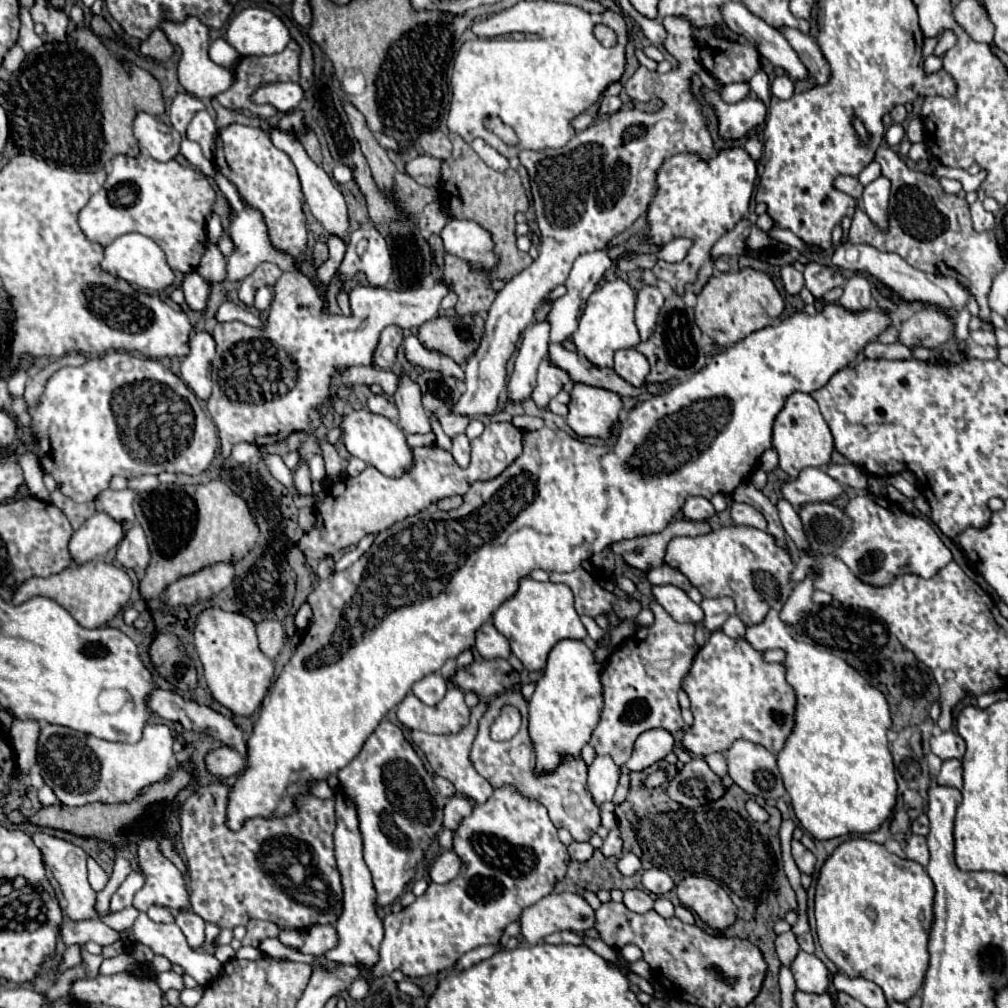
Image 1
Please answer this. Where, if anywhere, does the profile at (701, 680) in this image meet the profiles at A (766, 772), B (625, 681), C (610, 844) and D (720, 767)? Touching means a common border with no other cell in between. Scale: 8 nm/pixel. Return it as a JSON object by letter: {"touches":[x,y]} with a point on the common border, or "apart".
{"A":{"touches":[751,742]},"B":{"touches":[689,668]},"C":"apart","D":{"touches":[714,752]}}

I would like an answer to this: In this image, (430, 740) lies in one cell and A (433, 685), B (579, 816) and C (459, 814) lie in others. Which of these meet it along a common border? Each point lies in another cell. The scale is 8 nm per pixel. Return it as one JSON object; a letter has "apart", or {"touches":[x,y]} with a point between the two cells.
{"A":"apart","B":{"touches":[471,748]},"C":{"touches":[465,796]}}

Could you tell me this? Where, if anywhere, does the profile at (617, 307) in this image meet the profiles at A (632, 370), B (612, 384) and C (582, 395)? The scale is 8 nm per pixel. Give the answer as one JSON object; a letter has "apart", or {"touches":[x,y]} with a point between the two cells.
{"A":{"touches":[619,351]},"B":{"touches":[592,362]},"C":"apart"}

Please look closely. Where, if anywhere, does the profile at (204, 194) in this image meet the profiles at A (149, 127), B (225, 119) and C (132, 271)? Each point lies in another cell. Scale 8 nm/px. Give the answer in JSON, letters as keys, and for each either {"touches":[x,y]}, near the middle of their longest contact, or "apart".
{"A":{"touches":[156,159]},"B":"apart","C":{"touches":[148,238]}}

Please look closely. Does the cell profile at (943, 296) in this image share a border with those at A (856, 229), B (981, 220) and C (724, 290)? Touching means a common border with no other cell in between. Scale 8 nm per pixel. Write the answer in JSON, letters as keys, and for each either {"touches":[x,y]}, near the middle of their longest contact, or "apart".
{"A":{"touches":[912,265]},"B":"apart","C":"apart"}

